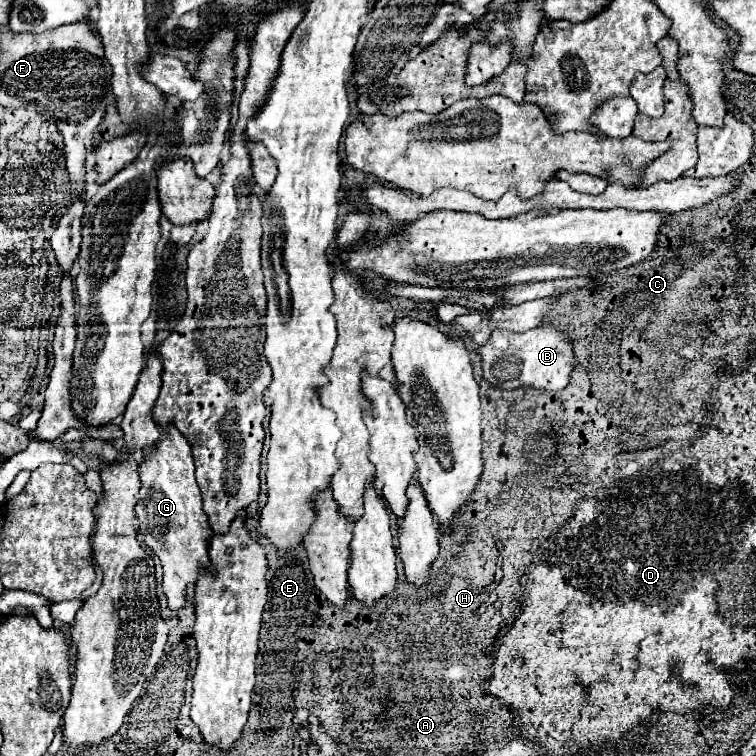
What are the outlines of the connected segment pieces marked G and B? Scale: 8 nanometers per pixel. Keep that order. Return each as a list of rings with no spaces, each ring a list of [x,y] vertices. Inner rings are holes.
[[[168,427],[168,435],[160,437],[158,445],[144,451],[138,465],[142,481],[136,505],[136,517],[142,533],[142,543],[158,557],[162,565],[162,589],[172,611],[184,607],[186,599],[194,597],[194,587],[200,569],[212,569],[208,559],[208,541],[214,535],[206,513],[202,511],[202,495],[194,477],[192,449],[180,431]]]
[[[542,325],[526,333],[496,329],[492,331],[488,343],[480,347],[480,355],[484,379],[504,391],[512,391],[518,387],[536,389],[540,393],[564,389],[570,381],[574,367],[578,365],[574,357],[572,339],[558,331],[554,325]]]

